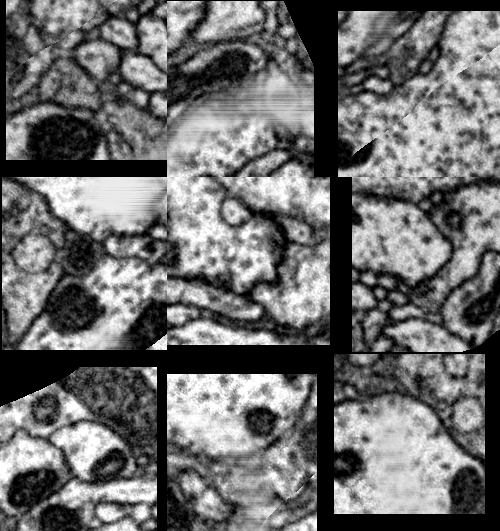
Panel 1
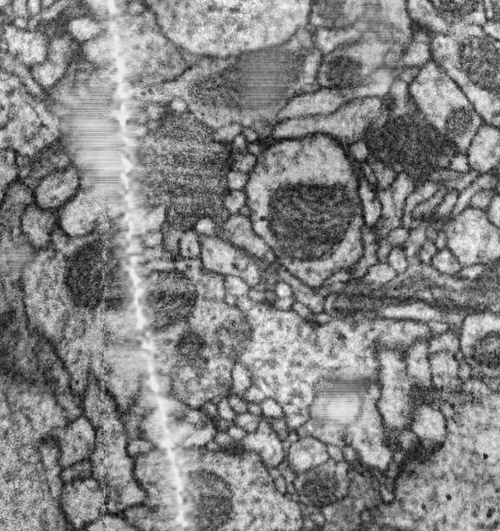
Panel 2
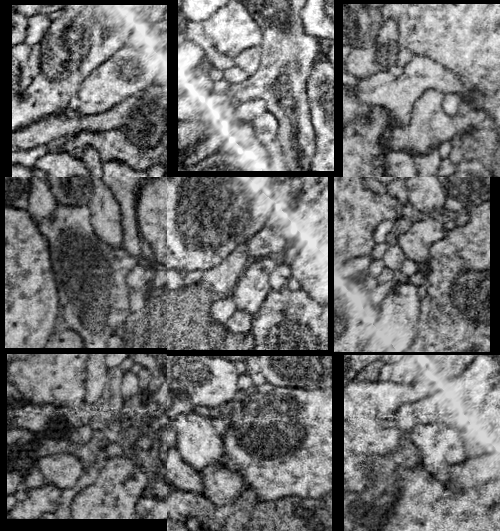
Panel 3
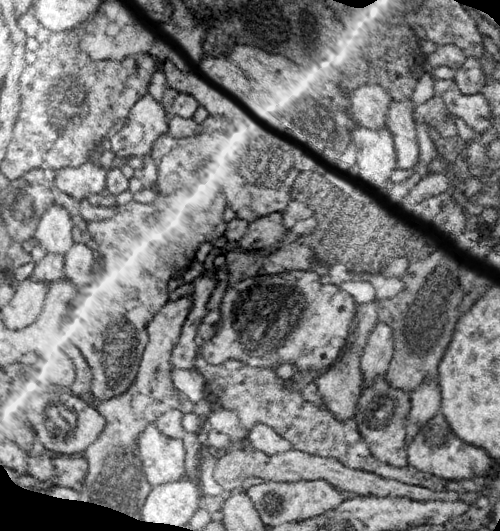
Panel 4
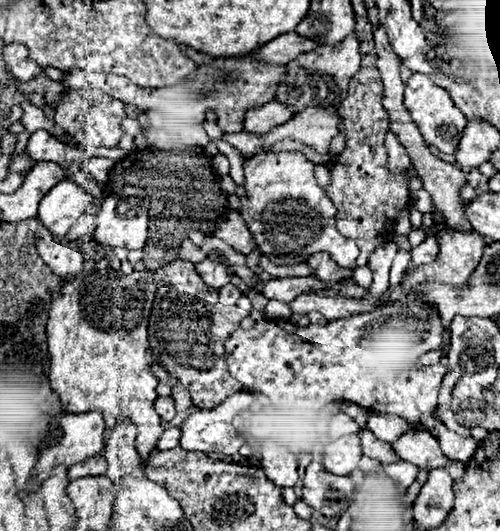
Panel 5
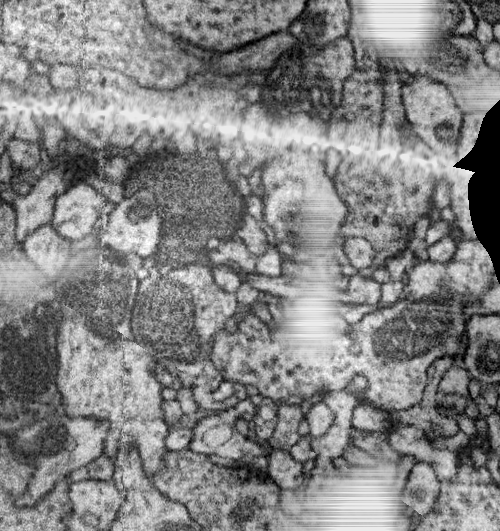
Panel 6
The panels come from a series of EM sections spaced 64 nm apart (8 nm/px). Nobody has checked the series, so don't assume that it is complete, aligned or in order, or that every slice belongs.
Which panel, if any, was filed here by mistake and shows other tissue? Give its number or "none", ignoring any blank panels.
1

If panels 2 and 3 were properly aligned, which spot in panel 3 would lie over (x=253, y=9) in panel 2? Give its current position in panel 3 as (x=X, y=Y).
(x=10, y=268)

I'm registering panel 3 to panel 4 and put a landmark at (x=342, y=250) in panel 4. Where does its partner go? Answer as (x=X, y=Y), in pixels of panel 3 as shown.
(x=182, y=301)

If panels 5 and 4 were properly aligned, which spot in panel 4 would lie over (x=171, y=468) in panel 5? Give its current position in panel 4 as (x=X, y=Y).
(x=130, y=76)

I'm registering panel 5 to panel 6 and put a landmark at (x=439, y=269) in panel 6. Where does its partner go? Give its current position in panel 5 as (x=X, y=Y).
(x=424, y=268)

